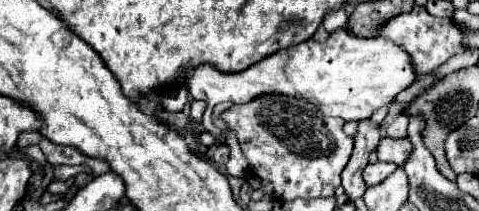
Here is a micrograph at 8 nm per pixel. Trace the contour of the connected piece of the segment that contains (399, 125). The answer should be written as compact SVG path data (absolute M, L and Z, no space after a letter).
M406 114L396 116L394 122L390 122L388 126L384 126L384 132L388 136L400 136L400 138L404 138L406 136Z

